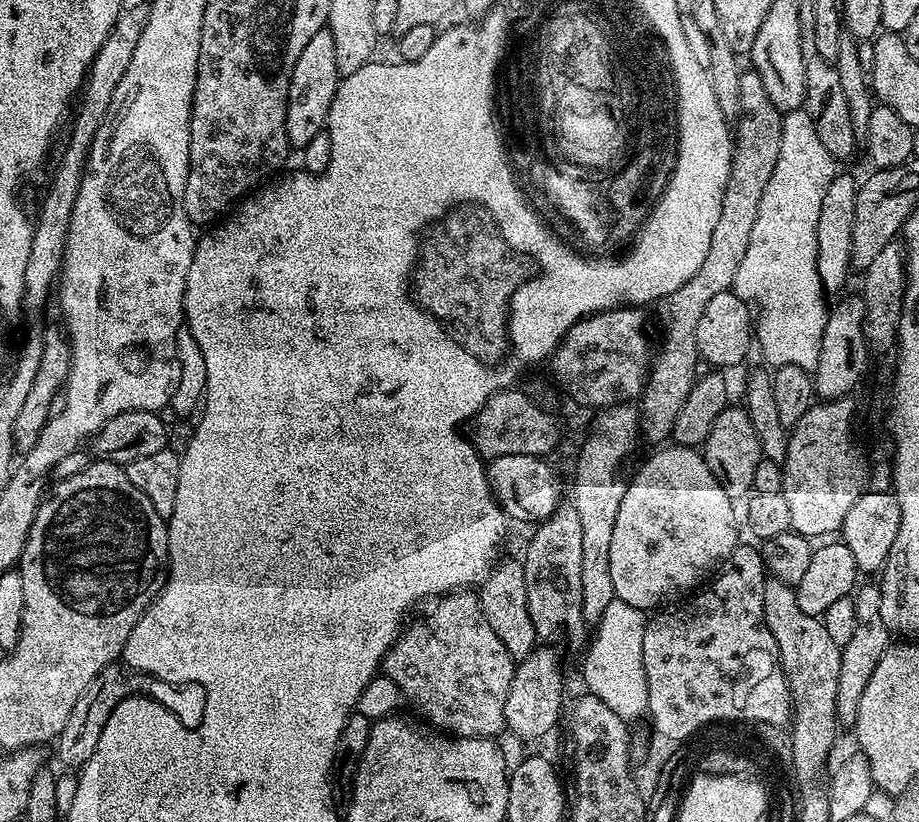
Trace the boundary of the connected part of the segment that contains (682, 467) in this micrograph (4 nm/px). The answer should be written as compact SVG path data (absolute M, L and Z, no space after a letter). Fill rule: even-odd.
M661 447L656 450L661 450L661 452L654 453L637 470L636 477L633 480L631 477L627 481L628 489L622 498L622 506L618 506L618 522L614 522L614 539L610 542L610 578L614 581L616 599L641 610L649 610L648 608L652 608L651 610L663 609L665 606L687 597L693 590L699 589L723 565L724 561L728 559L728 555L736 549L738 543L738 537L736 537L736 516L738 520L738 512L732 509L732 504L734 504L733 497L728 496L724 487L716 481L714 474L706 466L703 455L696 448L671 447Z

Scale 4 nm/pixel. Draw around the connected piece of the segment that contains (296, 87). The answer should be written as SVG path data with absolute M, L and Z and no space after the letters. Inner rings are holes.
M326 30L314 34L314 38L306 42L298 62L294 62L294 74L290 74L290 94L286 98L286 138L289 149L302 150L310 146L310 141L327 129L330 106L341 79L336 68L334 38Z

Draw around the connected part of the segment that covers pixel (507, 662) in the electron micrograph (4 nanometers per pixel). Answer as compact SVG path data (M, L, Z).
M457 590L447 596L439 597L439 599L433 603L436 605L434 605L425 616L418 617L413 624L411 621L411 623L401 631L400 637L396 639L392 649L385 654L382 672L383 675L391 678L395 685L398 686L401 697L403 697L407 703L409 700L409 702L421 712L419 715L423 717L429 725L435 726L437 729L443 730L445 733L451 734L456 738L462 736L496 738L499 737L499 732L501 731L503 733L506 728L504 722L506 718L506 698L510 694L510 686L516 673L517 661L513 660L510 650L506 650L506 646L502 646L502 638L498 638L498 634L494 634L494 629L490 626L490 622L487 621L487 616L480 605L479 595L473 594L473 596L471 596L472 594L473 593L468 590Z

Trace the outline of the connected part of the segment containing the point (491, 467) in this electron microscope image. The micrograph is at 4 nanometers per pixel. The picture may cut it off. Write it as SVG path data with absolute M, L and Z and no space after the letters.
M510 454L494 458L487 465L488 485L509 521L521 520L527 526L535 526L541 520L549 520L557 506L562 503L560 480L548 462L538 456Z

